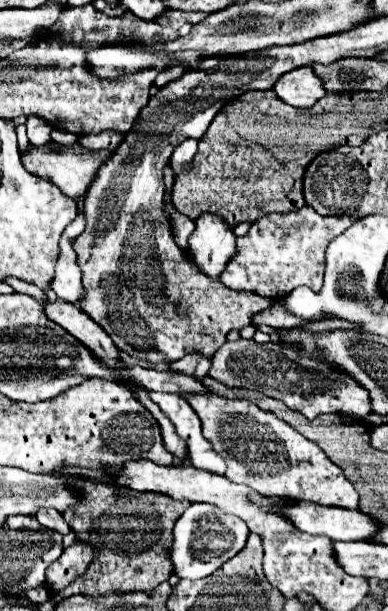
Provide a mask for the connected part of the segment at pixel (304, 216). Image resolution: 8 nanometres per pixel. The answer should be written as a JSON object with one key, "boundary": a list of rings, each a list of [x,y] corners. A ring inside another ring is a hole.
{"boundary":[[[309,205],[291,213],[269,213],[257,219],[247,235],[237,237],[237,251],[229,259],[229,265],[221,273],[219,281],[227,289],[253,291],[273,301],[283,299],[299,285],[319,291],[325,271],[325,247],[357,219],[357,215],[321,217]]]}

